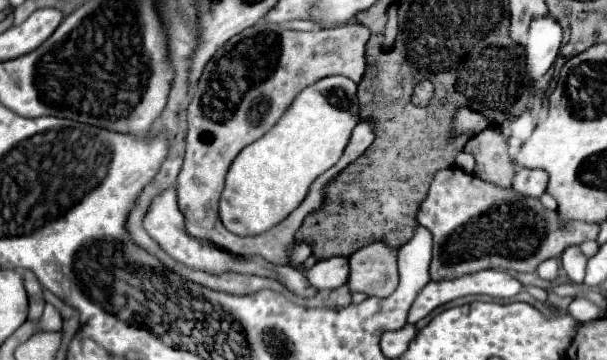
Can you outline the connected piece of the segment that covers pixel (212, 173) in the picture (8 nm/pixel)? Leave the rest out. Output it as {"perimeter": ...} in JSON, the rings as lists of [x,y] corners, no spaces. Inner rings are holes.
{"perimeter":[[[259,22],[247,30],[243,30],[241,34],[233,36],[223,48],[219,48],[213,58],[207,62],[197,90],[191,98],[189,104],[189,112],[187,112],[187,122],[189,122],[189,132],[187,132],[187,148],[185,148],[185,160],[183,160],[183,168],[177,176],[177,204],[179,210],[185,218],[185,228],[191,236],[199,238],[199,240],[209,240],[213,242],[217,248],[223,248],[231,254],[237,256],[263,256],[267,262],[271,264],[303,264],[309,254],[311,248],[309,246],[295,246],[291,254],[287,254],[287,246],[293,244],[293,236],[297,232],[297,228],[301,226],[303,218],[317,210],[321,206],[323,200],[323,188],[325,184],[335,178],[347,164],[351,164],[355,158],[359,158],[373,142],[375,134],[371,128],[367,128],[367,124],[357,124],[355,130],[343,150],[343,156],[339,158],[339,162],[335,166],[331,166],[329,170],[325,170],[309,188],[307,198],[299,204],[299,208],[295,208],[283,222],[279,222],[277,226],[273,226],[269,232],[261,234],[261,236],[251,236],[251,238],[239,238],[231,232],[227,232],[219,220],[219,196],[223,190],[223,182],[225,182],[225,174],[229,164],[233,162],[233,158],[241,152],[241,148],[245,148],[247,144],[255,142],[257,138],[261,138],[283,114],[283,110],[291,104],[291,100],[309,84],[321,80],[323,76],[333,76],[333,74],[341,74],[351,78],[353,82],[359,82],[365,70],[365,44],[369,40],[369,30],[363,24],[345,24],[345,26],[337,26],[337,28],[321,28],[321,30],[313,30],[313,32],[295,32],[295,30],[283,30],[277,24],[267,24],[267,22]]]}

